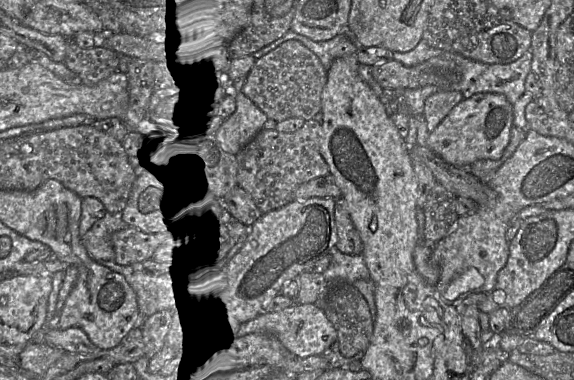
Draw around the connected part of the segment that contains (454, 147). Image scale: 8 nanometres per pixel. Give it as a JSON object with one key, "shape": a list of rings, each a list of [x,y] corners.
{"shape":[[[477,93],[463,99],[428,137],[427,147],[444,162],[468,168],[478,160],[498,160],[510,141],[513,106],[502,94]]]}

